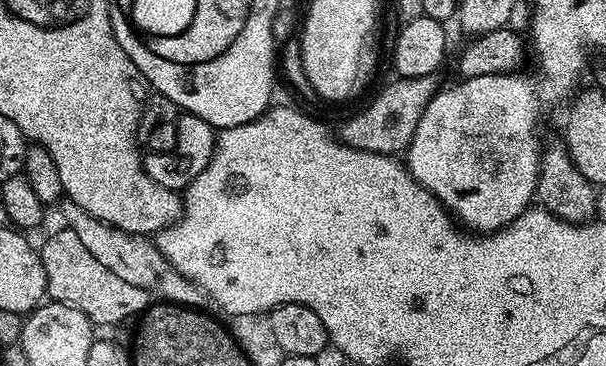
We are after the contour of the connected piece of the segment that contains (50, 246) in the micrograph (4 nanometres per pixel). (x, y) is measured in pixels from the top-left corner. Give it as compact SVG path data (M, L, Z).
M60 228L56 234L49 235L41 245L39 259L45 268L46 297L52 302L77 308L77 312L85 312L87 319L96 327L115 326L126 318L134 319L142 315L149 305L149 292L145 288L125 284L121 276L97 264L97 260L93 260L93 255L81 245L81 239L72 230Z

